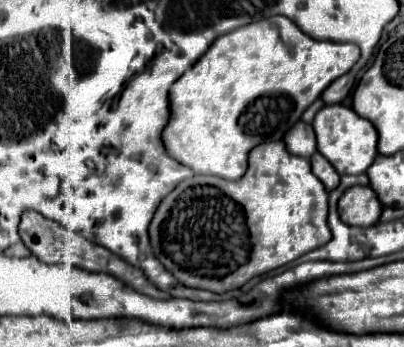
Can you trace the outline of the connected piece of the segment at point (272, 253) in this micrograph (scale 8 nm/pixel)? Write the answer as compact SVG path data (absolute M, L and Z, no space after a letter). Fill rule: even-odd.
M270 141L250 151L248 171L238 181L226 181L210 175L194 175L182 181L164 197L150 223L150 243L160 263L186 287L224 293L240 289L252 277L284 267L304 253L330 241L328 229L328 193L314 177L310 161L286 151L284 141Z

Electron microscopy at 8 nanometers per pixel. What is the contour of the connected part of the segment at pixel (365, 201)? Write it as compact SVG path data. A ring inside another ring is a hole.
M350 187L338 201L338 213L352 227L370 227L382 215L382 203L370 187Z

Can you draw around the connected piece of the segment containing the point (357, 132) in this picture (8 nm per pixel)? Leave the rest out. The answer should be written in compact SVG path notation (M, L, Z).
M324 105L314 119L314 131L318 151L334 165L334 169L338 169L340 175L362 175L378 157L376 129L370 125L370 121L358 117L344 105Z

